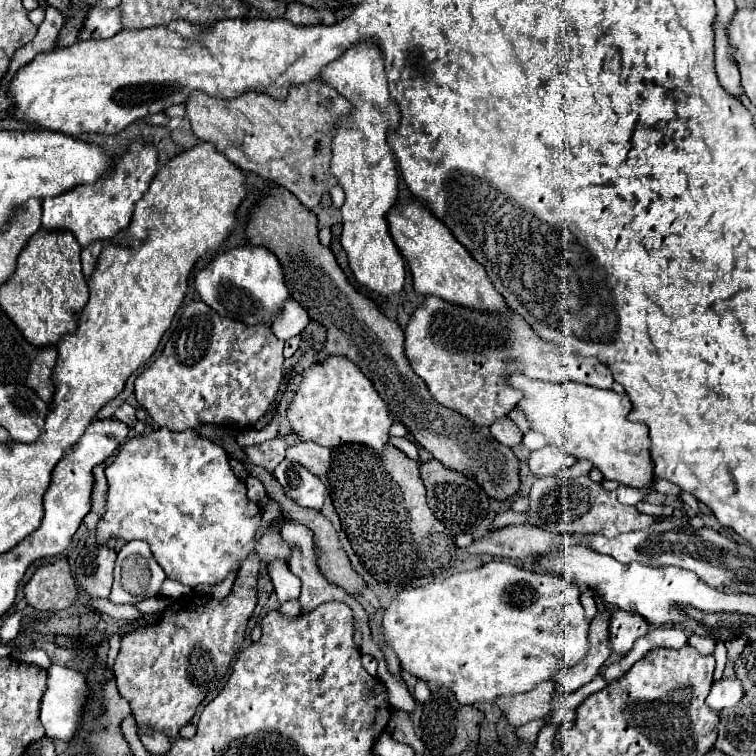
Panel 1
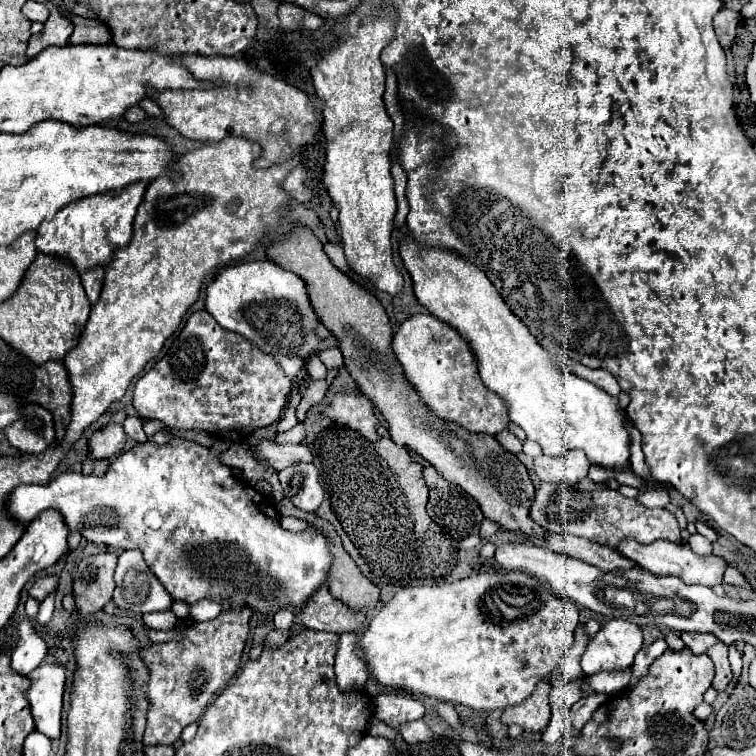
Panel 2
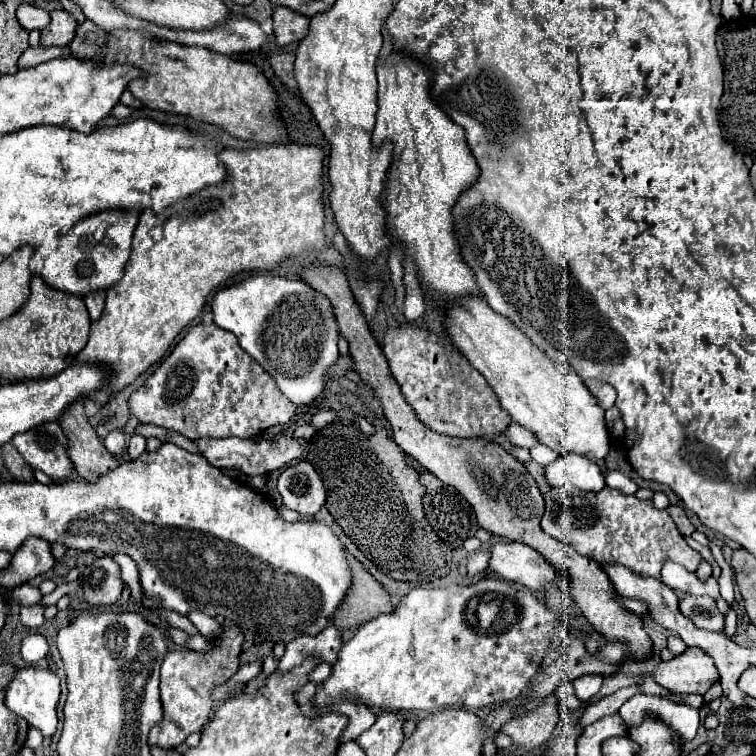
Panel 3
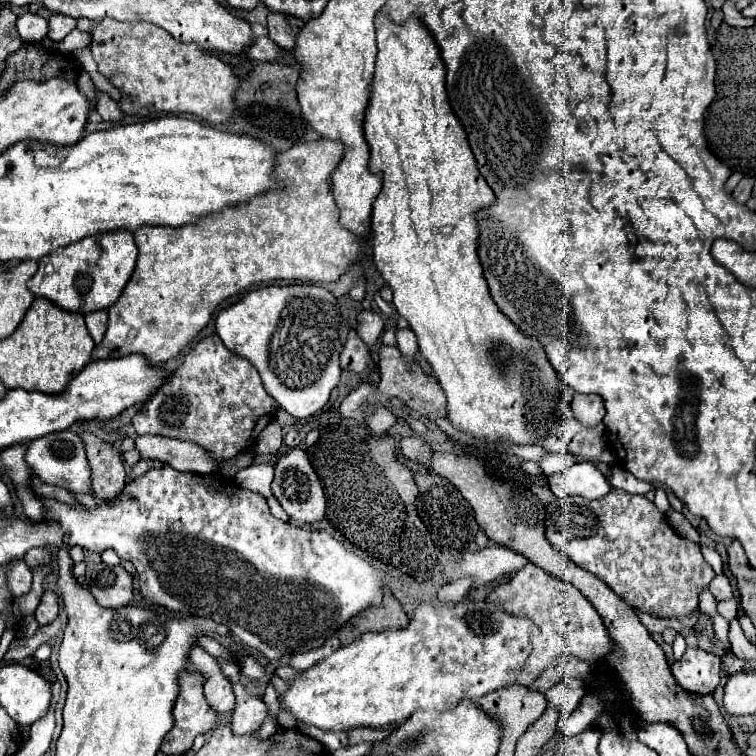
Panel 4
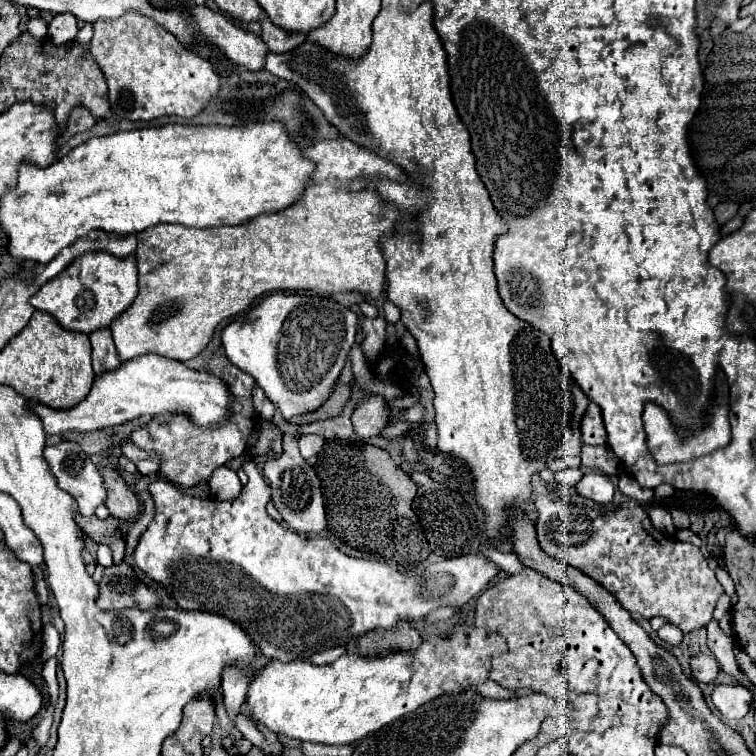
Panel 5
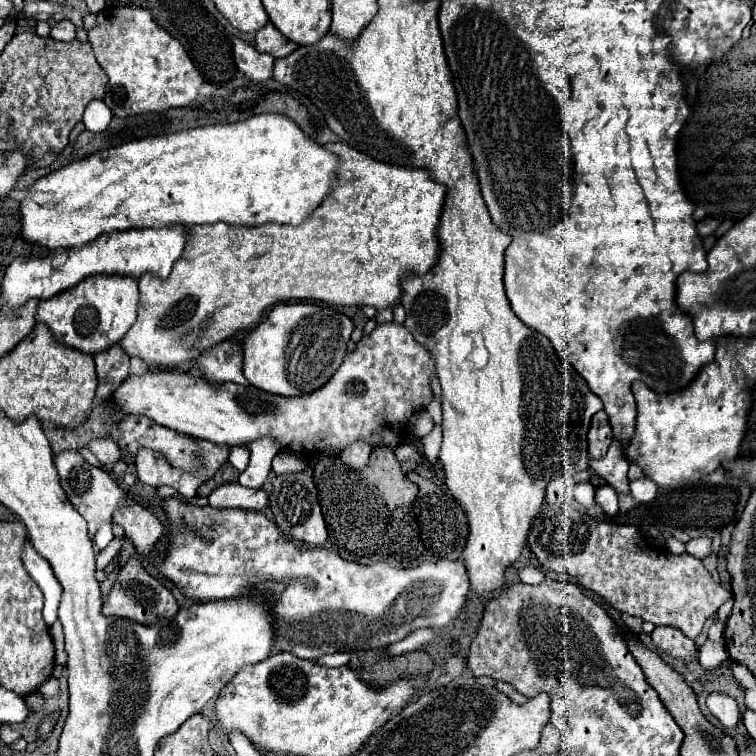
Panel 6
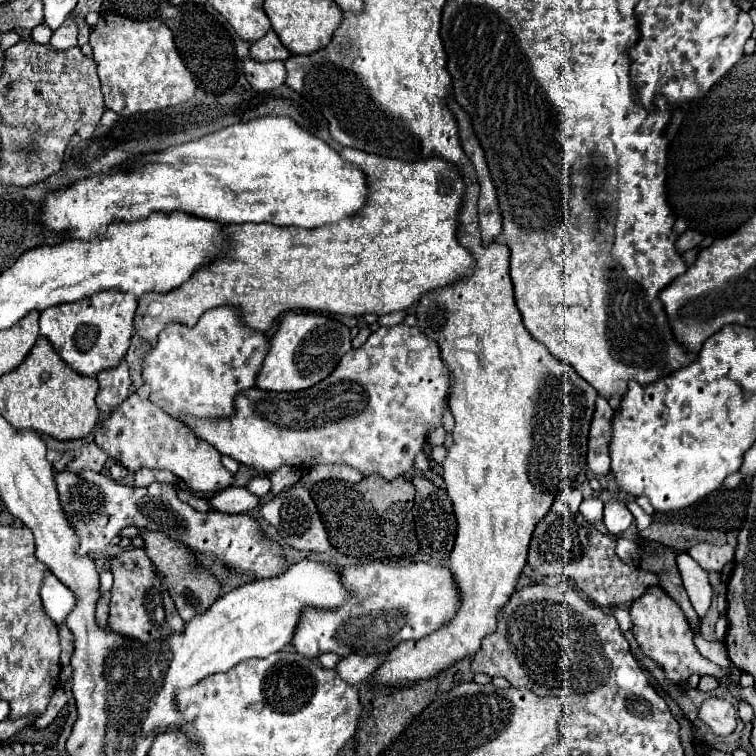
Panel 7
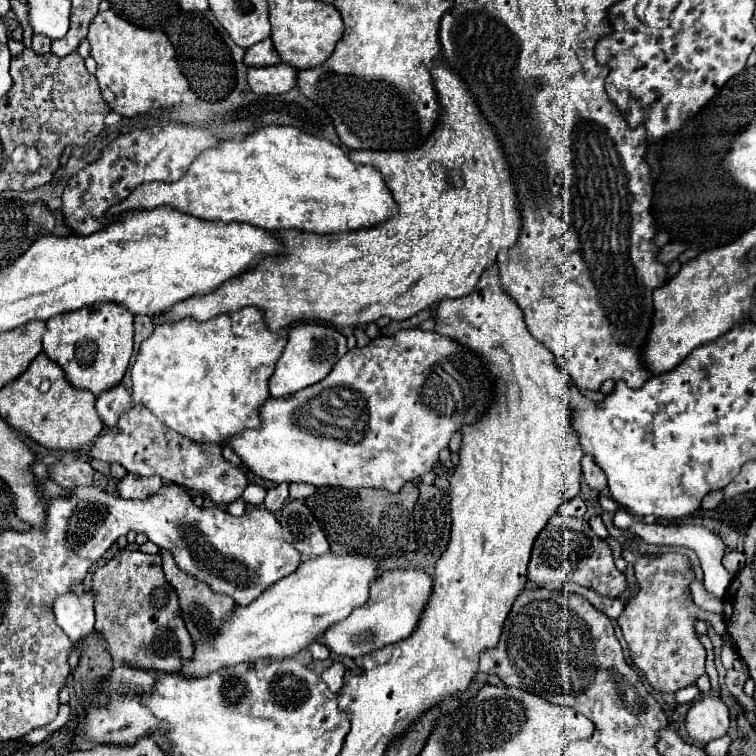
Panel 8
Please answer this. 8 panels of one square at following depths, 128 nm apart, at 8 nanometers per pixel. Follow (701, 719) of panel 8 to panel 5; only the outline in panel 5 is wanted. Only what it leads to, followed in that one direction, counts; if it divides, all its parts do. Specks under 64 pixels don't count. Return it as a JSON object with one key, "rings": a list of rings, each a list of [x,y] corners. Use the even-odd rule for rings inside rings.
{"rings":[[[716,686],[712,702],[724,720],[740,720],[748,714],[752,696],[752,690],[746,686]]]}

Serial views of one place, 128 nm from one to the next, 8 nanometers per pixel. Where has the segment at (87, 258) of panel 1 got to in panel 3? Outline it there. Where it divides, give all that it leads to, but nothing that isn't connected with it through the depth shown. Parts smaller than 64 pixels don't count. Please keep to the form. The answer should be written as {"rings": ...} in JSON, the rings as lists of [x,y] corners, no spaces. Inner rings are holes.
{"rings":[[[100,290],[100,292],[94,292],[92,296],[86,296],[86,298],[84,298],[92,322],[96,322],[96,320],[100,318],[100,314],[102,314],[102,310],[104,310],[104,298],[106,298],[106,296],[104,296],[102,290]]]}

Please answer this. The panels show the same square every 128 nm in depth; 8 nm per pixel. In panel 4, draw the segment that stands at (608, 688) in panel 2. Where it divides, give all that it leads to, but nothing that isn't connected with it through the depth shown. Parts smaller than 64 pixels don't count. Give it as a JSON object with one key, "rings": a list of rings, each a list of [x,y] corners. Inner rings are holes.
{"rings":[[[572,678],[556,684],[554,688],[550,688],[546,692],[548,706],[556,706],[559,711],[566,710],[566,716],[578,706],[582,696],[584,696],[584,686],[578,684],[576,680],[572,680]]]}

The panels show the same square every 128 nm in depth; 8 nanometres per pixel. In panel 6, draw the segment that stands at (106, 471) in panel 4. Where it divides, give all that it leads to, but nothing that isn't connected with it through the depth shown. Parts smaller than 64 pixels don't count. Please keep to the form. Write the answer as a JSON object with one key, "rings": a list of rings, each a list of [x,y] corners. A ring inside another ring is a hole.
{"rings":[[[138,504],[130,508],[118,508],[114,512],[114,522],[124,528],[126,536],[134,542],[138,554],[144,558],[148,558],[156,544],[166,536],[166,526]]]}

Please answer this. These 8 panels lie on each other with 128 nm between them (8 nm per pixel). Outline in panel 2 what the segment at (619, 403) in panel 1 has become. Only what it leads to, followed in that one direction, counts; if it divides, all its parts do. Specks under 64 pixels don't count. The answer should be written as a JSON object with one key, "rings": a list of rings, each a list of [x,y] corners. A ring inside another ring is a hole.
{"rings":[[[410,236],[404,238],[400,256],[412,276],[414,294],[420,304],[466,340],[484,386],[504,400],[510,422],[518,424],[528,440],[538,442],[548,456],[560,456],[566,450],[580,448],[592,464],[608,468],[628,464],[630,438],[624,428],[626,414],[620,412],[618,398],[584,378],[562,372],[556,358],[510,312],[480,268],[446,250],[420,248]]]}

